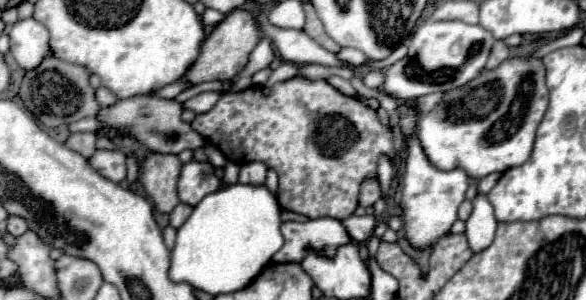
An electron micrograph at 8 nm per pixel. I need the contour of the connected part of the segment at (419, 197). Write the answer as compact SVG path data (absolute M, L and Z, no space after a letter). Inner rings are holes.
M411 104L399 106L401 128L407 136L407 156L405 156L405 176L403 176L403 190L401 190L401 210L403 210L403 228L409 244L417 250L425 250L433 246L439 238L447 236L453 222L457 220L457 210L465 200L465 192L469 188L469 176L463 170L437 170L427 160L419 140L415 138L417 132L417 110Z

